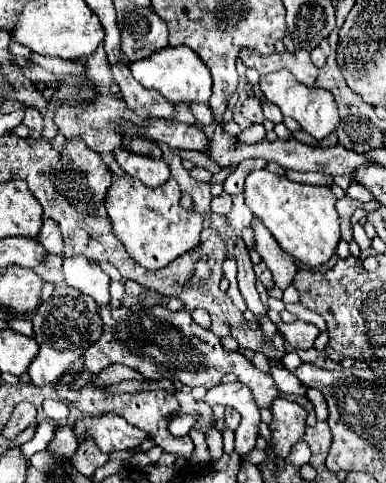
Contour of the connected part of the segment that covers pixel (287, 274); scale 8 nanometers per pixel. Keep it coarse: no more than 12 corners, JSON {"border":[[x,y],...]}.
{"border":[[252,217],[256,253],[280,289],[292,285],[294,259],[270,231]]}

